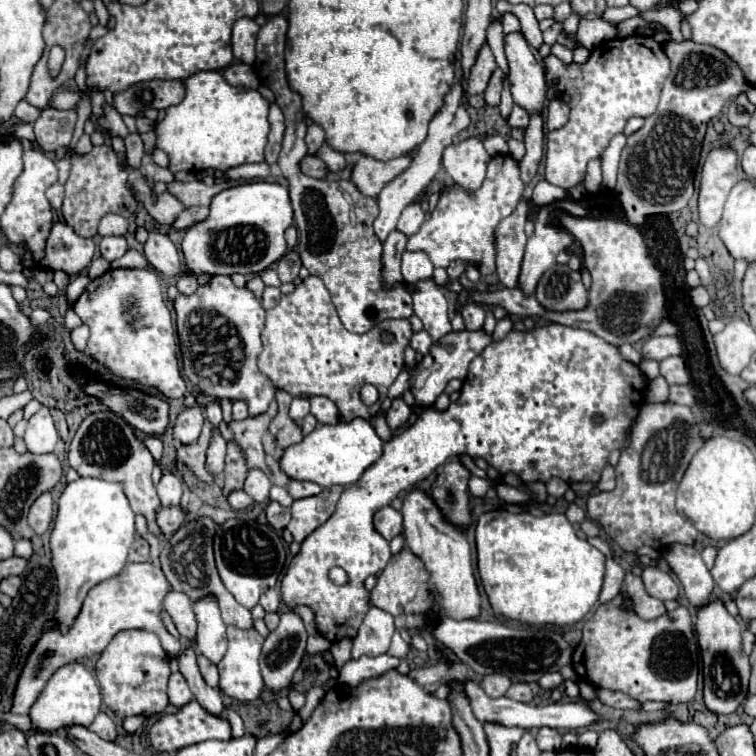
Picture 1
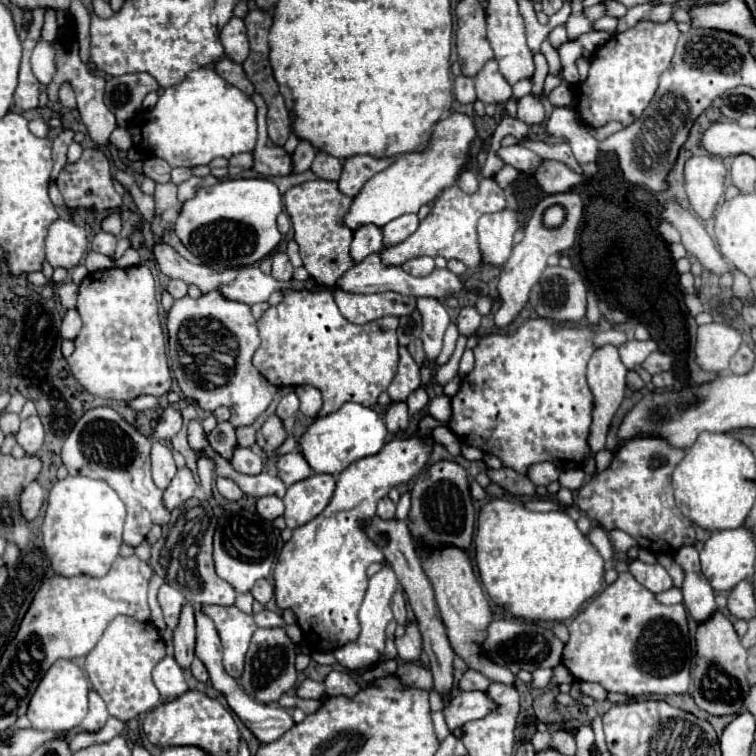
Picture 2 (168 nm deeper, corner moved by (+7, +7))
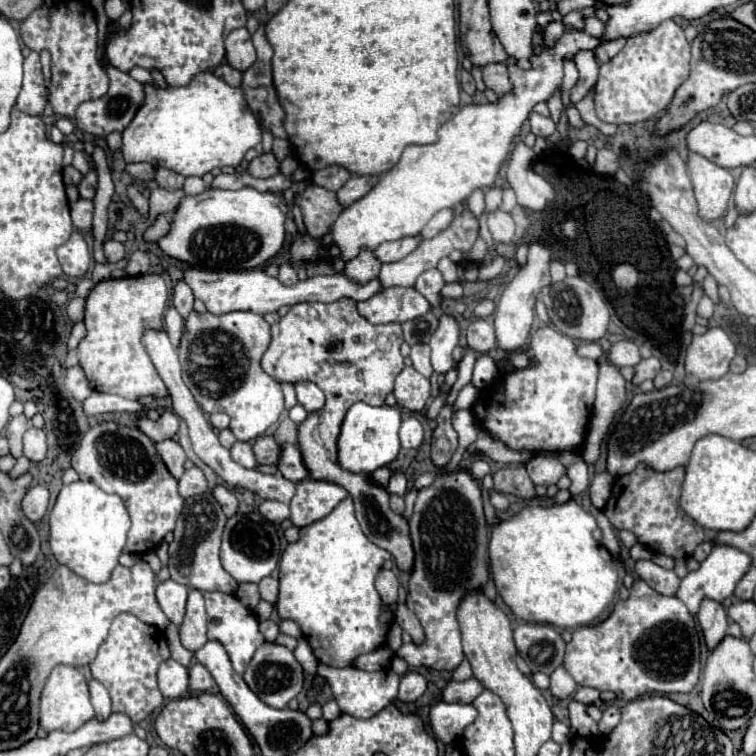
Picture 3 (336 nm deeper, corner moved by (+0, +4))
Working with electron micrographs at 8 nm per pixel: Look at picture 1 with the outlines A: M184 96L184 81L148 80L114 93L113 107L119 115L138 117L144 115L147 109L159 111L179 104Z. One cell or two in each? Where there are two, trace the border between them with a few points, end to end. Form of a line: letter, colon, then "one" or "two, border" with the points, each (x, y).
A: one

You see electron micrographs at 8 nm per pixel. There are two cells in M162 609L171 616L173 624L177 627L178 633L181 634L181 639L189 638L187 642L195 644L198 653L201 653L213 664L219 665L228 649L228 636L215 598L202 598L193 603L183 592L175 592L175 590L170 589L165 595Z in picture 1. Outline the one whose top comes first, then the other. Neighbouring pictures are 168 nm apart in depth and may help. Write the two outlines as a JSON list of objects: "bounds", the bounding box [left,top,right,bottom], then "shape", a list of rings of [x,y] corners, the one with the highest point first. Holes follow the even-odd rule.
[{"bounds":[162,589,198,643],"shape":[[[170,589],[165,595],[162,609],[171,616],[173,624],[181,634],[180,638],[183,640],[189,638],[187,642],[193,643],[198,625],[192,600],[183,592],[175,592]]]},{"bounds":[193,597,228,665],"shape":[[[207,597],[193,603],[197,620],[196,636],[193,641],[196,651],[215,665],[219,665],[228,649],[226,625],[215,598]]]}]

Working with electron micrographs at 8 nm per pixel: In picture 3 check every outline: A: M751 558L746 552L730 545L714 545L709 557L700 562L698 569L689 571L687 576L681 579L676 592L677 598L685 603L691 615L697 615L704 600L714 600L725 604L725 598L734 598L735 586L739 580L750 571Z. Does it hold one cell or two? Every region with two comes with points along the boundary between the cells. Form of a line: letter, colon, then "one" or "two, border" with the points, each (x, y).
A: one

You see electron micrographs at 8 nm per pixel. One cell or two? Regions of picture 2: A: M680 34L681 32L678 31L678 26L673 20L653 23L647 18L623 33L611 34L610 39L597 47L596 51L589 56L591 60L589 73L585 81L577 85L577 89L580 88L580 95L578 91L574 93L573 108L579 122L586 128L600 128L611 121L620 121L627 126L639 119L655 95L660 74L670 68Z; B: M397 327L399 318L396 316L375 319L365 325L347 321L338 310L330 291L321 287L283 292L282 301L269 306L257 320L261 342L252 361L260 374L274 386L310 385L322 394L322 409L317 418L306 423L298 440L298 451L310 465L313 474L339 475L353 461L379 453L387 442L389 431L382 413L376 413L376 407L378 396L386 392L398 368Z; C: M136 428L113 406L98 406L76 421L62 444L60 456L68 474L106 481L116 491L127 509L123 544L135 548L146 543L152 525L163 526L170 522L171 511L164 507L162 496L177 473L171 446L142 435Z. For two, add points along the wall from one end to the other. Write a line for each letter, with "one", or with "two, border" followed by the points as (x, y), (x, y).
A: one
B: two, border (375, 408), (349, 401), (344, 402), (334, 412), (317, 417)
C: two, border (153, 440), (150, 446), (150, 476), (153, 482), (162, 490)

